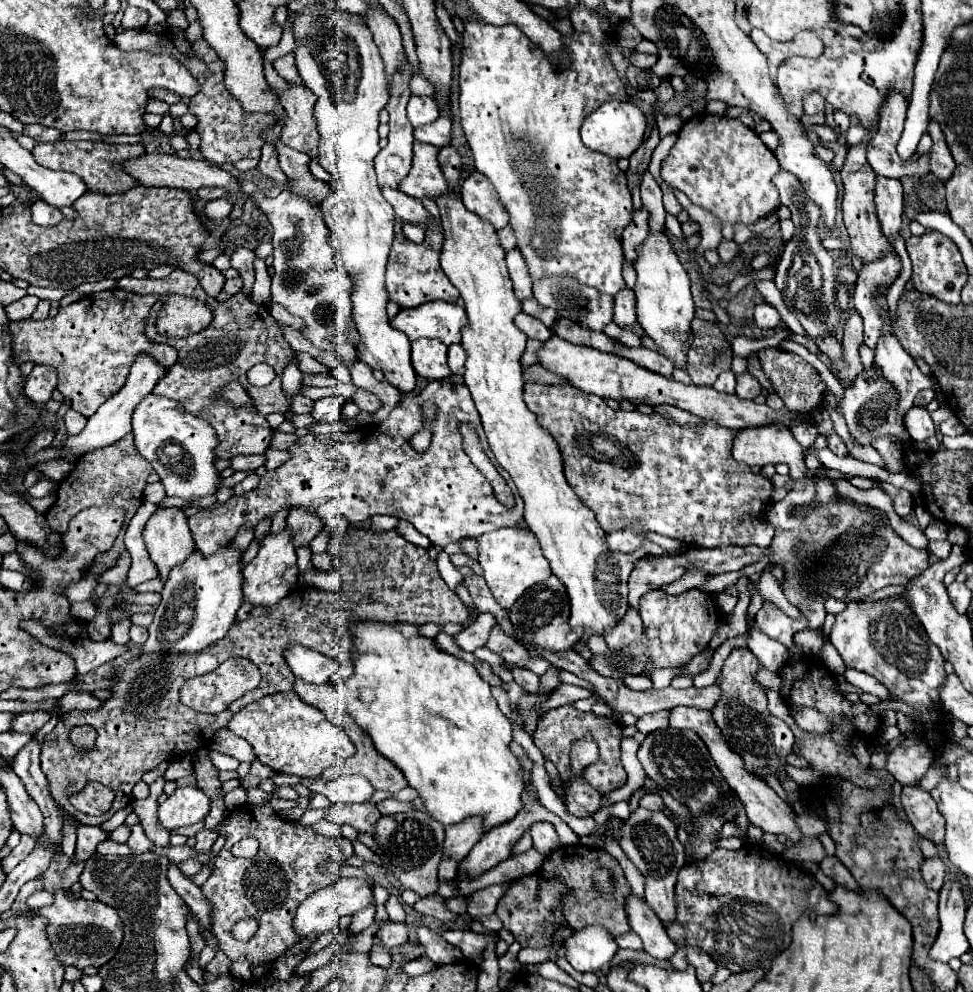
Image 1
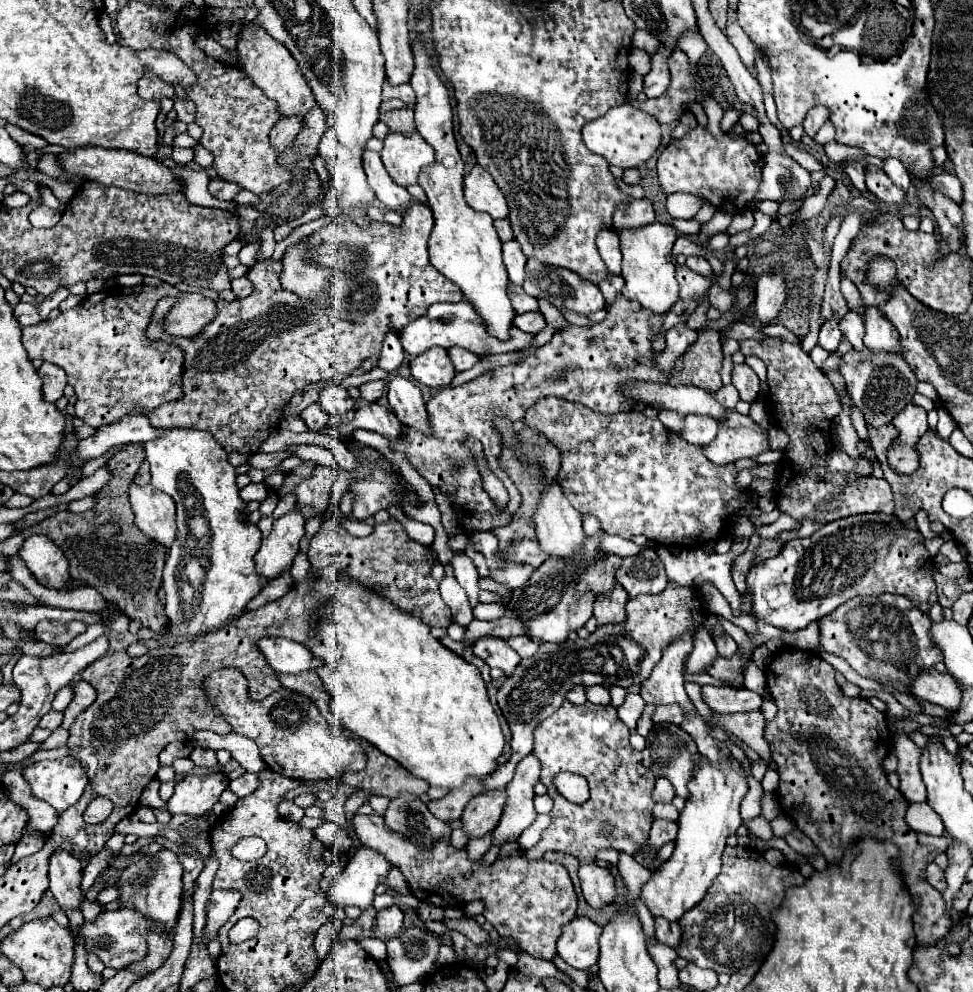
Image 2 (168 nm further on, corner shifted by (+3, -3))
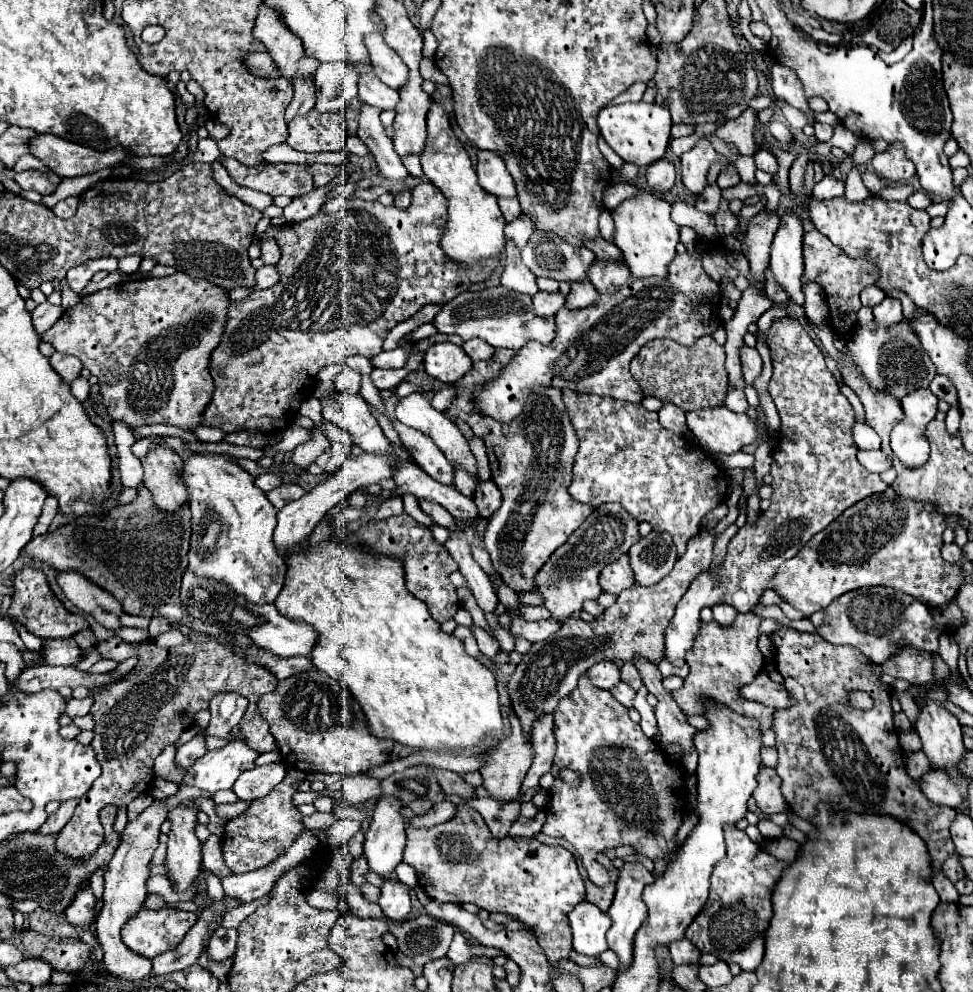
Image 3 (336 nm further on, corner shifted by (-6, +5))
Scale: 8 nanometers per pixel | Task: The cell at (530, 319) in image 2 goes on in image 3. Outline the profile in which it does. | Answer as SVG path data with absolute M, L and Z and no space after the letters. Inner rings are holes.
M538 292L534 296L534 312L538 316L554 316L566 302L566 296L558 292Z

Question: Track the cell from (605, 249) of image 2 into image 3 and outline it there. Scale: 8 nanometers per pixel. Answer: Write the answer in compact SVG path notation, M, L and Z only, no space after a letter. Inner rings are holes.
M602 210L598 226L600 226L600 234L602 234L606 240L610 240L610 242L612 242L612 230L614 230L614 222L612 222L612 216L610 216L610 212L608 212L608 210Z

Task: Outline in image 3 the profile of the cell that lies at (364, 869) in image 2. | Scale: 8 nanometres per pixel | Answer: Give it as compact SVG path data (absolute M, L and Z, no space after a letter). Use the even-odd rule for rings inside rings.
M380 796L374 808L374 816L370 822L370 828L366 832L364 842L364 856L368 858L368 868L384 878L394 876L394 868L402 862L402 852L406 846L406 820L402 818L404 804L398 802L394 796Z

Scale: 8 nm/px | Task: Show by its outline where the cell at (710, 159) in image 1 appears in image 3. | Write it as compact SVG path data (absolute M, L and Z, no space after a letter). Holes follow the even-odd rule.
M708 138L700 140L690 152L680 156L680 176L682 176L684 186L692 194L700 195L707 186L708 168L714 160L728 164L728 160L712 148Z

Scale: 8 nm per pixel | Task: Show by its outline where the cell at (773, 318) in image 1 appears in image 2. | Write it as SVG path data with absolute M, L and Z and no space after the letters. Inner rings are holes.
M781 272L763 274L755 288L755 318L763 326L771 324L777 318L785 298L787 298L787 288L783 282L783 274Z

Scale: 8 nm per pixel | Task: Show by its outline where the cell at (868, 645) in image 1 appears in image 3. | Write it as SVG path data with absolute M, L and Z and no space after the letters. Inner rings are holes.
M874 586L846 592L844 596L836 598L830 606L826 606L826 610L810 614L808 620L814 624L816 632L830 644L854 646L876 664L882 664L896 652L898 646L906 644L922 648L926 652L938 650L940 630L936 628L928 606L908 594L890 588Z

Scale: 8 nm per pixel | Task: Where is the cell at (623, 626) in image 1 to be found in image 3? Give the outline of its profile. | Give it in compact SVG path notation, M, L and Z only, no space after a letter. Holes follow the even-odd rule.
M628 554L618 558L618 562L612 562L610 566L606 566L600 574L600 586L604 592L610 592L610 594L620 594L632 584L634 584L634 572L630 568Z

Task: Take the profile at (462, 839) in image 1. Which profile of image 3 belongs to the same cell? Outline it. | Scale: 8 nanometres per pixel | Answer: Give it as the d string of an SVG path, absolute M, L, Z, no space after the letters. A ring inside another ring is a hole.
M512 712L510 714L510 724L512 724L512 732L510 736L502 738L498 742L498 746L490 748L488 752L488 760L486 764L480 768L480 774L484 778L484 788L490 792L492 798L496 800L502 800L502 802L510 802L510 800L518 800L520 796L520 786L522 786L522 780L532 764L532 756L534 756L534 744L532 744L532 738L526 736L526 732L522 730L520 722L518 722L518 716Z

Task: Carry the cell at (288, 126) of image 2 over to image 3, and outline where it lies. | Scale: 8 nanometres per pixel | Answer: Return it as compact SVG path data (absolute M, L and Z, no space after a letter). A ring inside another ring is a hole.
M298 78L298 82L292 82L292 86L294 86L294 100L286 110L286 122L290 122L298 114L310 112L310 108L314 108L314 102L316 102L312 78L310 82L302 82L302 78Z

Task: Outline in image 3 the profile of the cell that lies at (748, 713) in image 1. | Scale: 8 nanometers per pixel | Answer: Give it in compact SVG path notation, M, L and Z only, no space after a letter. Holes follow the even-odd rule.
M718 604L718 606L712 606L712 612L714 612L714 620L722 626L728 626L734 618L736 618L736 610L732 606L726 606L726 604Z

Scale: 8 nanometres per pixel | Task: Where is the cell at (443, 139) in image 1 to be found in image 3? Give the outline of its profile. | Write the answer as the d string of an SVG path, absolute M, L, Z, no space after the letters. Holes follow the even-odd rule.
M376 76L358 80L358 98L370 106L378 106L380 110L394 110L398 104L398 92L390 90L390 86L380 82Z

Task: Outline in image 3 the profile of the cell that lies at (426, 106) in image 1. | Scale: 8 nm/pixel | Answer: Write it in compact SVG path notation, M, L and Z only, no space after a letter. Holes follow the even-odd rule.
M366 34L366 48L370 50L370 62L378 70L378 78L390 88L398 90L408 80L408 68L400 56L384 42L380 34Z

